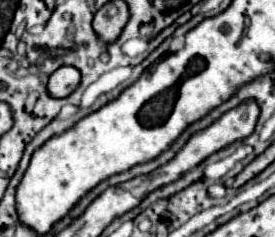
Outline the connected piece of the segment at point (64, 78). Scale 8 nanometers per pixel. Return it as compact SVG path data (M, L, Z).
M61 66L59 70L55 70L49 76L47 92L53 98L67 98L79 86L79 80L81 80L81 74L79 74L77 68L73 68L73 66Z

